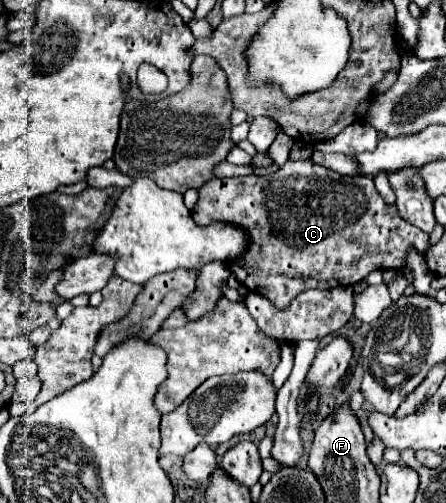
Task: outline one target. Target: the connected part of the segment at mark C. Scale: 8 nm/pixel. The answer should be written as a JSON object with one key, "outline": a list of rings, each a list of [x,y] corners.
{"outline":[[[287,161],[271,175],[245,177],[215,177],[199,187],[199,201],[193,209],[193,219],[205,225],[213,219],[241,225],[249,233],[249,253],[229,263],[237,281],[253,293],[265,295],[277,309],[285,309],[299,293],[307,289],[333,289],[339,285],[355,285],[375,269],[399,269],[405,265],[407,247],[413,245],[425,253],[429,235],[405,221],[397,205],[387,205],[373,185],[371,177],[351,177],[335,173],[323,165],[305,161]]]}

